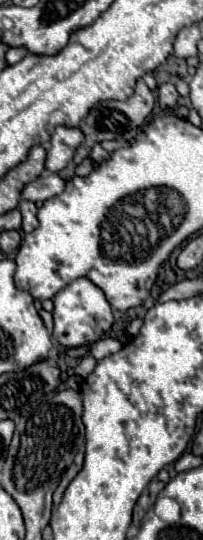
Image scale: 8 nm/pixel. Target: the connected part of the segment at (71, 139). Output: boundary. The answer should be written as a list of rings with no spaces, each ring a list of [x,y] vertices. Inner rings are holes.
[[[57,126],[53,136],[51,136],[51,148],[47,152],[47,162],[45,166],[51,172],[59,172],[67,166],[67,162],[73,158],[77,146],[85,140],[83,132],[79,128],[65,128]]]

